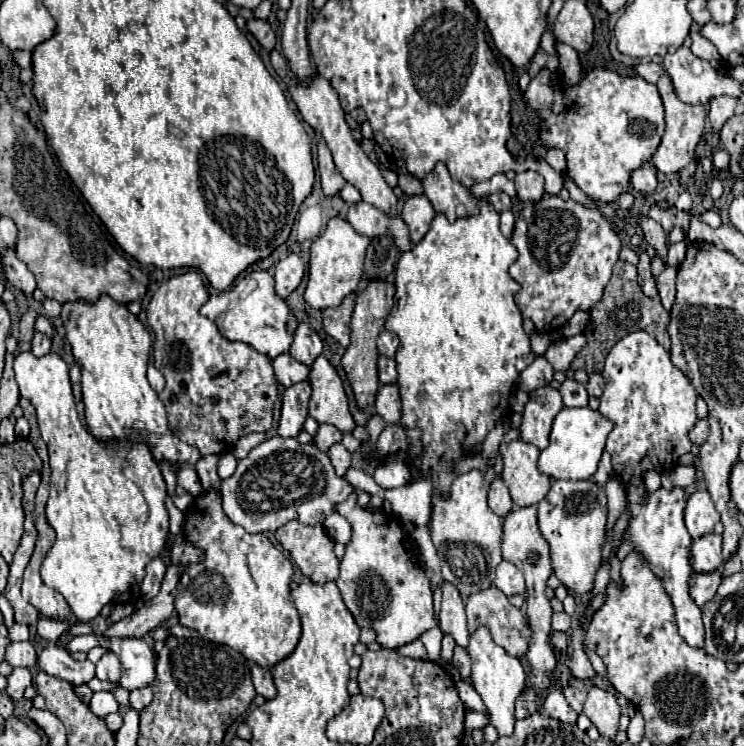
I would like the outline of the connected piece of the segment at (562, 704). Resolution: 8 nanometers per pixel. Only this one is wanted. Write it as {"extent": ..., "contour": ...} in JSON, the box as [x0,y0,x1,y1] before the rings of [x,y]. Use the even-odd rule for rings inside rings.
{"extent":[543,688,577,724],"contour":[[[551,688],[543,700],[543,710],[555,718],[555,720],[561,720],[561,722],[567,722],[567,724],[575,724],[577,722],[577,712],[567,704],[563,692],[559,688]]]}

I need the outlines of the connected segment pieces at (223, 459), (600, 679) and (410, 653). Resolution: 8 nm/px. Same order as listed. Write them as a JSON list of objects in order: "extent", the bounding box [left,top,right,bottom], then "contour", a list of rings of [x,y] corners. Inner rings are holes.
[{"extent":[219,452,237,480],"contour":[[[231,452],[219,456],[219,476],[221,476],[221,480],[229,478],[235,472],[235,468],[237,468],[237,458]]]},{"extent":[583,672,615,694],"contour":[[[601,672],[595,674],[595,676],[591,676],[591,678],[585,678],[583,684],[585,684],[585,686],[597,686],[597,688],[601,688],[601,690],[605,690],[605,692],[615,694],[615,688],[613,688],[613,684],[609,682],[607,674],[601,674]]]},{"extent":[397,640,429,660],"contour":[[[421,640],[409,642],[409,646],[401,646],[401,650],[397,650],[397,652],[403,654],[403,656],[407,656],[407,658],[413,658],[413,660],[429,660],[427,658],[427,650],[421,644]]]}]

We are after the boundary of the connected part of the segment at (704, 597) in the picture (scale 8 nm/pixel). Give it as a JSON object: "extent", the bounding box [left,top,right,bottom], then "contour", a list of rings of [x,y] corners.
{"extent":[689,572,723,608],"contour":[[[719,572],[717,574],[693,574],[689,578],[689,596],[691,596],[691,600],[699,608],[703,608],[715,596],[721,580],[723,578],[721,578]]]}

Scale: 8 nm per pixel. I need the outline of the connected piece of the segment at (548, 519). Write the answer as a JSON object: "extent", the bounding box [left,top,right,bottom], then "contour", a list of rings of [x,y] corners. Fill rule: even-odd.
{"extent":[539,480,607,592],"contour":[[[553,480],[539,508],[539,530],[551,546],[553,572],[569,592],[593,592],[595,574],[603,564],[603,544],[607,532],[607,494],[591,480]]]}

